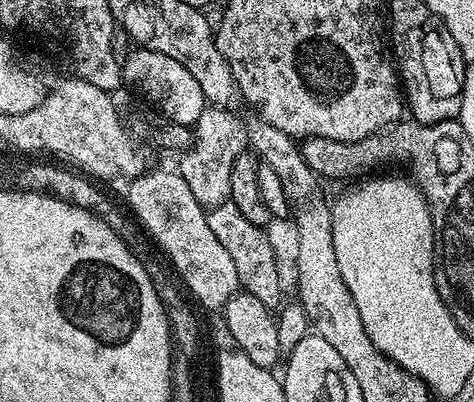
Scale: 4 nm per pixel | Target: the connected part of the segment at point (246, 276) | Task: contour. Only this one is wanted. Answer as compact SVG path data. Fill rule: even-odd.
M231 200L209 209L207 216L210 232L213 232L218 242L222 244L222 248L226 249L234 261L241 289L245 293L257 296L258 300L261 300L269 308L277 307L282 281L279 278L279 272L277 272L276 259L265 229L250 224L250 220L246 220L246 216L242 216L242 212L238 212L238 208Z

